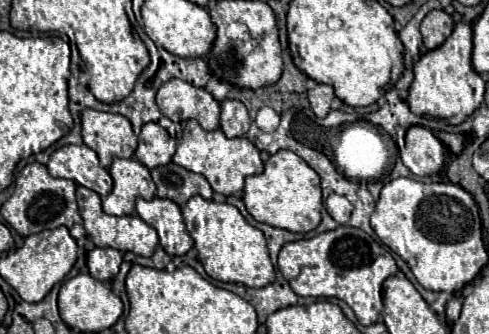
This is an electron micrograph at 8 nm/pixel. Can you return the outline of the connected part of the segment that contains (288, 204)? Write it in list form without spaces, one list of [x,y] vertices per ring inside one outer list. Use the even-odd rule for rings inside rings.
[[[278,150],[266,160],[262,174],[246,178],[244,204],[246,210],[258,222],[306,234],[320,224],[320,212],[322,212],[320,178],[300,156],[296,156],[290,150]]]

